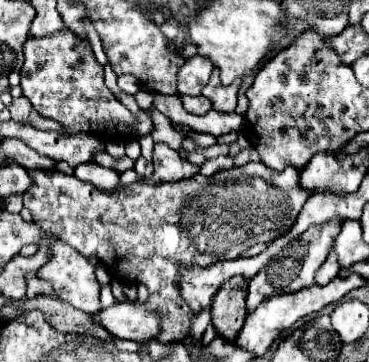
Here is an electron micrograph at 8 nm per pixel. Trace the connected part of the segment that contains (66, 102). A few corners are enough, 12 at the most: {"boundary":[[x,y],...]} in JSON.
{"boundary":[[70,30],[26,40],[20,86],[68,134],[154,128]]}

